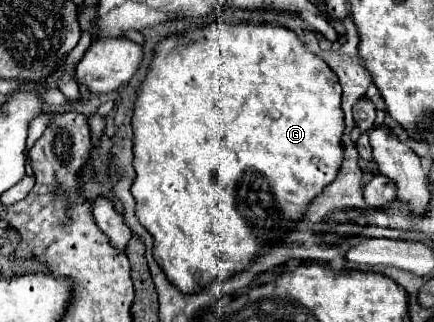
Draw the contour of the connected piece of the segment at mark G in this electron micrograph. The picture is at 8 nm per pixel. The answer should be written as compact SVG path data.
M212 23L204 29L196 29L194 33L184 33L176 37L168 37L158 43L152 67L138 91L136 109L132 117L136 141L134 141L134 169L136 179L132 185L132 195L136 199L136 219L154 239L154 259L160 269L166 273L170 283L180 289L180 293L192 295L194 291L204 291L212 283L220 279L228 279L236 273L246 271L260 251L272 249L280 245L292 231L296 223L300 223L300 215L308 209L308 203L332 179L336 179L336 171L340 171L340 163L344 159L344 113L340 109L340 83L332 69L316 55L312 55L304 43L290 31L278 25L224 25Z

